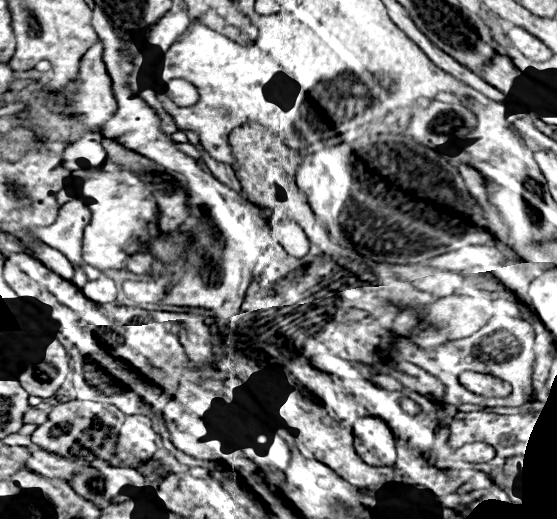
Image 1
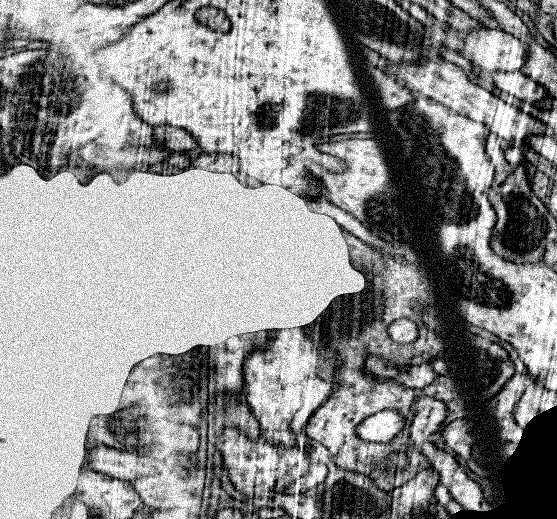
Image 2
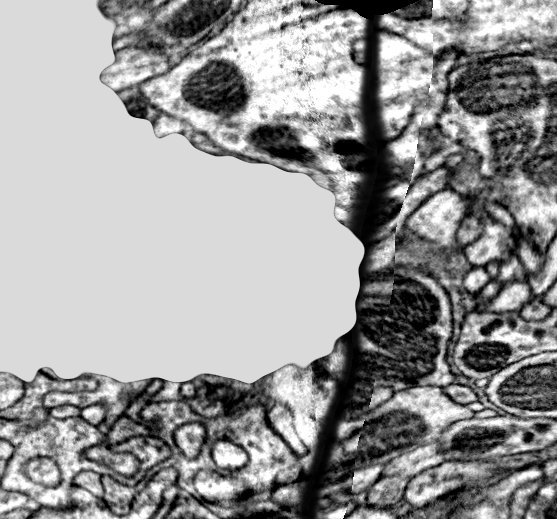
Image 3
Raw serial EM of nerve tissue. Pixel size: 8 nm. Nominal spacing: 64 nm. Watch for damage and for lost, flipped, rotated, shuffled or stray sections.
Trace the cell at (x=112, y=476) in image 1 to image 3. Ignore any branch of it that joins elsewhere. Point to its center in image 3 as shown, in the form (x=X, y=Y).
(x=383, y=493)

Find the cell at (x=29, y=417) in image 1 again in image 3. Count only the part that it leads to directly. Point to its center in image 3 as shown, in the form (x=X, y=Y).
(x=462, y=394)

